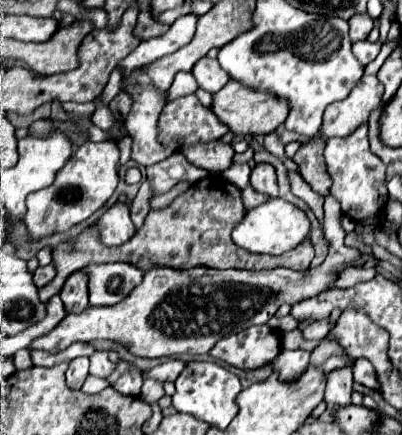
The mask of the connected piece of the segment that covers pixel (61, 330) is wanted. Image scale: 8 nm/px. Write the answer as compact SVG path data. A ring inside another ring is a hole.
M325 198L325 238L331 242L325 262L317 268L295 272L289 268L273 270L217 270L207 266L195 266L189 270L177 270L171 266L153 266L143 274L141 284L121 302L113 306L91 306L81 314L67 314L49 334L33 340L29 346L47 352L59 352L73 342L87 342L95 338L109 338L137 356L159 358L173 354L205 354L217 340L247 330L251 326L267 324L267 320L279 310L281 304L297 304L313 298L315 294L333 288L339 274L353 268L361 260L357 248L343 244L343 236L333 226L333 208L339 208L335 198Z

